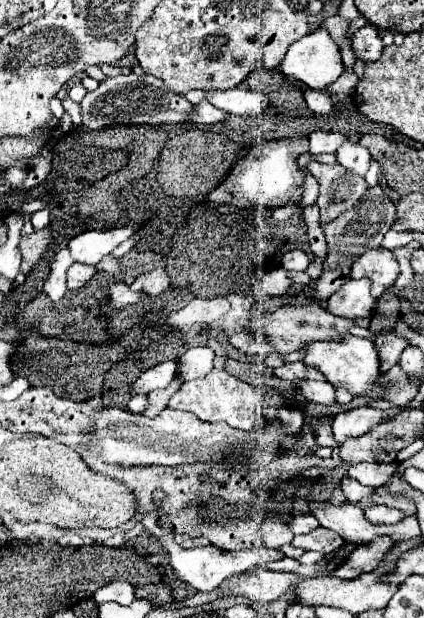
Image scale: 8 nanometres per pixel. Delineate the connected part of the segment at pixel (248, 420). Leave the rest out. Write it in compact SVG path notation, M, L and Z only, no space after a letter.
M211 370L207 376L183 382L181 388L171 396L169 408L173 410L187 410L201 418L203 422L227 422L229 426L241 428L241 430L253 430L259 422L257 404L263 404L263 392L241 382L239 378L227 374L225 370Z

